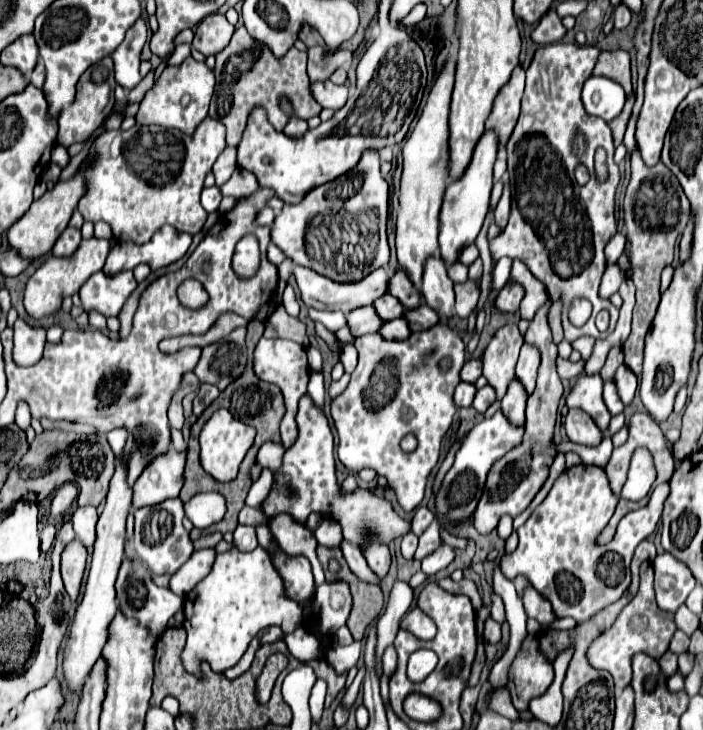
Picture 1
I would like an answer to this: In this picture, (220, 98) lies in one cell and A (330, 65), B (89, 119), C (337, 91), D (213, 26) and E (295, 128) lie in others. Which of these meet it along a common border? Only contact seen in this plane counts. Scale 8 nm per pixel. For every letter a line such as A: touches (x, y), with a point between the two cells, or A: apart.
A: touches (306, 67)
B: apart
C: touches (313, 96)
D: touches (227, 44)
E: touches (299, 116)

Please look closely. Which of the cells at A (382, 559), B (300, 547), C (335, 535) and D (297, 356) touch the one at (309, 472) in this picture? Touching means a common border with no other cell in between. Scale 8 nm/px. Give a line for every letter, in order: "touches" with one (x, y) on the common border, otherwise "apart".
A: touches (377, 543)
B: touches (290, 516)
C: touches (337, 523)
D: touches (296, 422)

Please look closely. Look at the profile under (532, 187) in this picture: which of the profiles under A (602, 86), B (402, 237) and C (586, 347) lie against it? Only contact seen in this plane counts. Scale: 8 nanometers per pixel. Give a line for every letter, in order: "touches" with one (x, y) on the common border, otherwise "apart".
A: touches (585, 108)
B: apart
C: touches (584, 335)

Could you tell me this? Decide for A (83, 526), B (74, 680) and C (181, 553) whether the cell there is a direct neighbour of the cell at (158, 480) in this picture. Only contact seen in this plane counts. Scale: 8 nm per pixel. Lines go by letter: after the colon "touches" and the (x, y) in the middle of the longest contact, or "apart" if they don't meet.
A: apart
B: touches (131, 498)
C: touches (156, 504)

